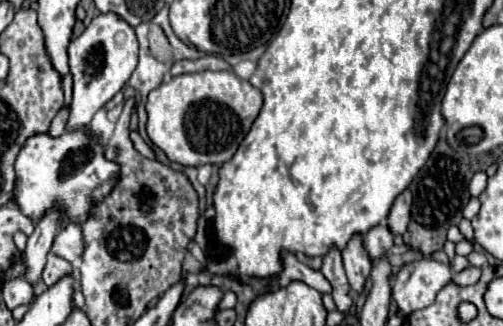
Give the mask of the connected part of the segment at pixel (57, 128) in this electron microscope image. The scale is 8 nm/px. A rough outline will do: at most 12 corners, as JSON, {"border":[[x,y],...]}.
{"border":[[63,106],[51,122],[51,136],[61,136],[67,126],[69,106]]}

